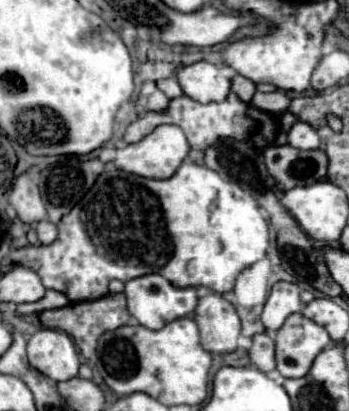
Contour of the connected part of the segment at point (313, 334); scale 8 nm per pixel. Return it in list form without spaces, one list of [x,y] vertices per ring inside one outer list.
[[[291,314],[277,332],[275,360],[283,378],[301,378],[309,372],[315,356],[331,346],[327,330],[303,314]]]

